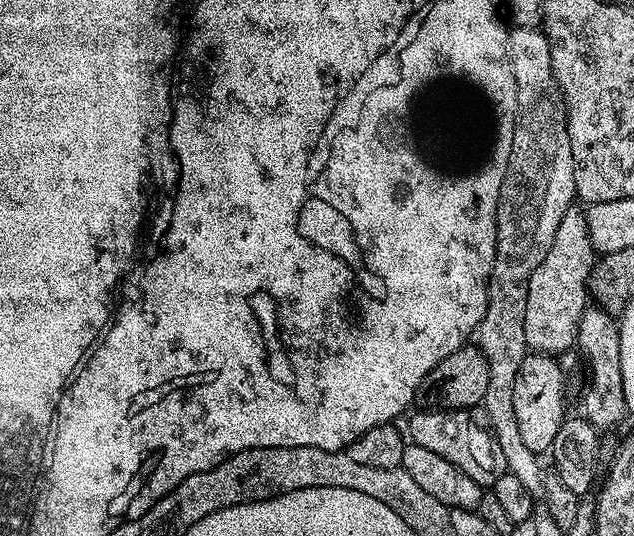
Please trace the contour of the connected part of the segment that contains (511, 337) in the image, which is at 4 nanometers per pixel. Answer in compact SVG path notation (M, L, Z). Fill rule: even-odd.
M512 27L507 33L507 61L511 63L511 69L515 75L515 85L519 88L519 106L525 113L527 111L527 120L523 118L516 119L515 133L513 134L513 146L509 154L509 162L507 163L507 173L503 179L501 186L501 194L497 202L497 214L495 215L495 269L491 271L491 282L487 285L487 309L483 315L483 320L477 329L477 344L483 349L485 358L489 362L489 390L485 390L485 398L481 405L482 411L487 411L485 417L486 423L492 432L495 433L497 442L501 446L501 454L505 454L505 462L507 463L507 471L513 474L513 478L518 478L525 485L525 490L529 490L531 496L539 498L544 492L543 477L545 469L539 465L540 457L533 450L529 450L529 446L525 446L525 442L521 440L521 430L517 426L517 410L513 404L513 398L517 391L517 374L521 370L523 360L529 355L529 349L525 342L525 298L527 297L527 280L533 274L533 270L537 270L537 266L541 266L541 262L545 258L545 254L549 254L549 246L553 246L553 238L557 238L557 230L561 226L561 218L565 218L565 214L576 203L575 195L575 171L573 170L573 154L571 153L571 139L569 138L569 130L567 129L567 121L565 119L564 109L561 107L558 99L551 100L547 104L547 87L552 87L553 77L551 74L551 47L547 41L547 35L539 28L517 28Z

